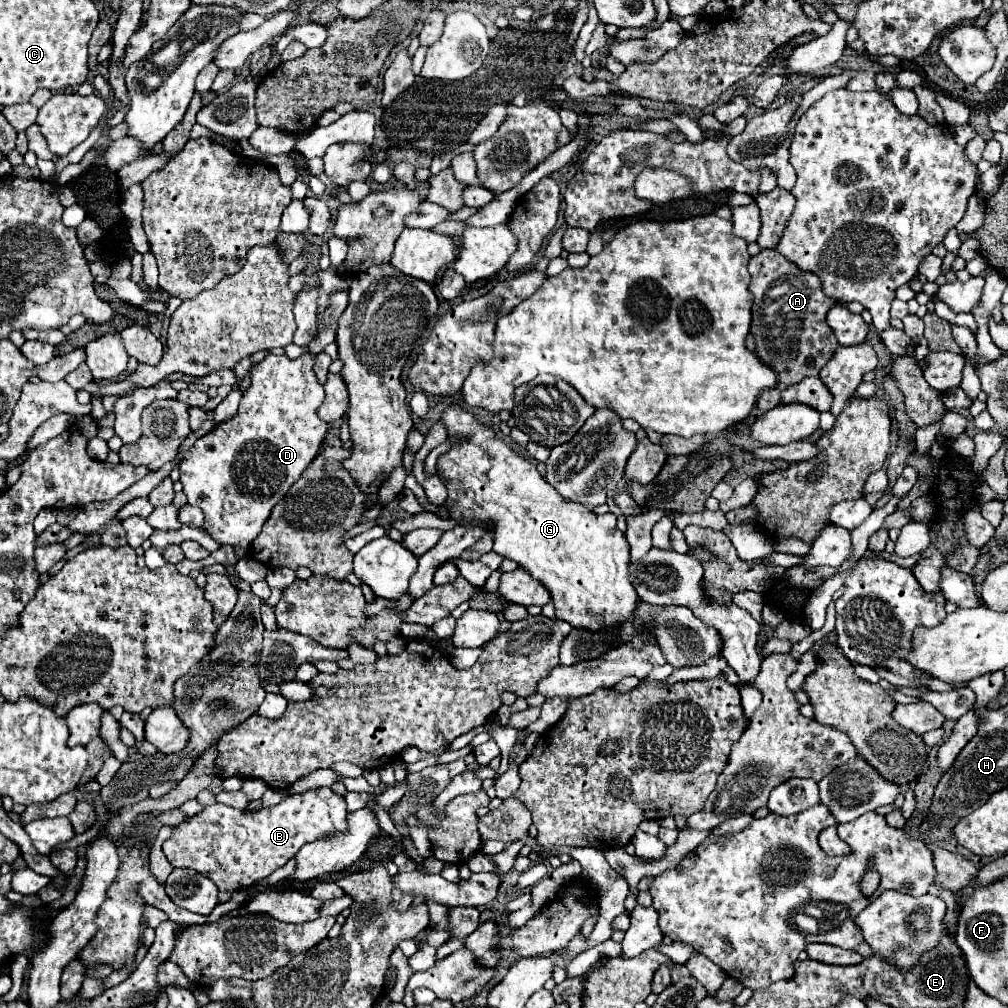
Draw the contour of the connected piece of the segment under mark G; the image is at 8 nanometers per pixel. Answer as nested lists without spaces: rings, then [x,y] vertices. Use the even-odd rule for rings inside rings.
[[[451,402],[441,414],[441,422],[447,428],[447,438],[453,440],[451,448],[437,460],[437,476],[447,488],[445,508],[449,518],[463,526],[487,526],[495,540],[493,550],[503,558],[515,560],[539,580],[551,592],[557,618],[569,622],[573,628],[603,630],[613,628],[619,620],[631,618],[637,604],[637,592],[629,582],[629,544],[617,528],[617,516],[611,512],[599,516],[581,504],[563,500],[537,472],[533,462],[517,454],[487,424],[483,424],[475,412],[467,410],[463,402]]]

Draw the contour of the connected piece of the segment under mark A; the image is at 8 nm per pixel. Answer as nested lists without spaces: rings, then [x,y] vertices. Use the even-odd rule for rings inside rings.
[[[761,250],[749,262],[753,294],[751,332],[757,340],[757,356],[777,372],[777,386],[761,392],[757,406],[771,410],[779,404],[779,394],[807,376],[819,376],[827,360],[833,358],[839,342],[827,324],[827,312],[837,304],[825,296],[819,276],[797,268],[797,264],[779,256],[777,250]]]

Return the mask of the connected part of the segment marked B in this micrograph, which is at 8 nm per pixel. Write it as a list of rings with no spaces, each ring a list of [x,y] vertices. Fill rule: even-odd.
[[[313,788],[291,794],[277,806],[263,808],[257,814],[213,804],[193,816],[191,822],[179,824],[173,836],[163,842],[163,854],[175,868],[185,866],[209,876],[221,892],[241,890],[241,886],[247,888],[257,880],[265,880],[295,856],[303,844],[337,830],[347,830],[345,816],[345,800],[331,788]]]

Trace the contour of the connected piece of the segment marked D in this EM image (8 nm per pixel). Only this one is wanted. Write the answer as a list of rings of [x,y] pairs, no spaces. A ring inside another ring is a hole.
[[[305,346],[305,352],[295,360],[285,354],[267,354],[261,362],[253,364],[251,384],[243,392],[243,400],[239,404],[237,414],[231,420],[217,424],[207,436],[199,438],[193,450],[181,462],[179,470],[183,492],[187,494],[191,506],[199,506],[203,510],[205,530],[219,544],[239,546],[249,552],[251,542],[259,536],[261,526],[269,518],[271,508],[287,494],[291,484],[299,480],[299,476],[317,456],[329,426],[317,416],[317,408],[325,398],[325,390],[313,372],[315,358],[317,354],[313,354],[309,346]]]

